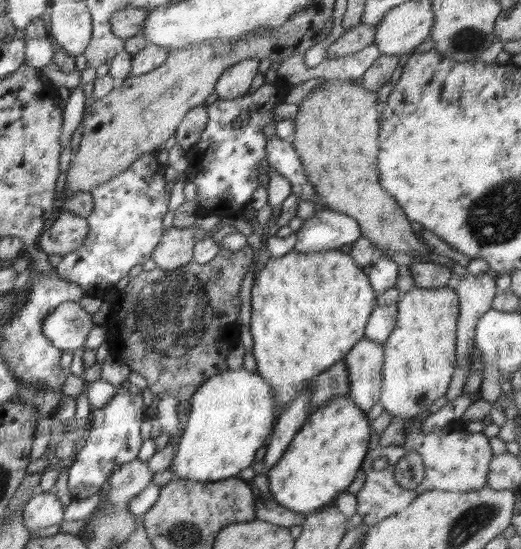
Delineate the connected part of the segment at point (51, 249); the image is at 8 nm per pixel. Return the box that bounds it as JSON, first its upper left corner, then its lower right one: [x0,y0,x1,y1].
[39,211,89,255]

